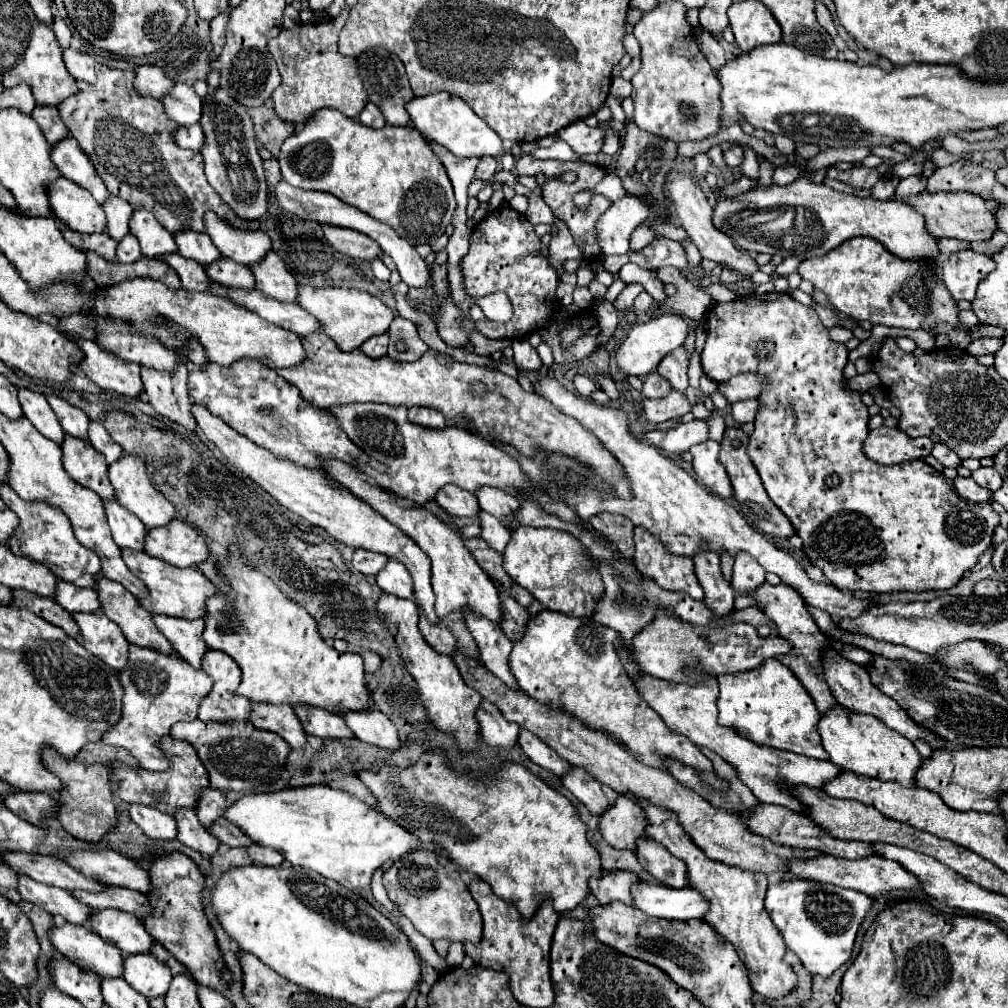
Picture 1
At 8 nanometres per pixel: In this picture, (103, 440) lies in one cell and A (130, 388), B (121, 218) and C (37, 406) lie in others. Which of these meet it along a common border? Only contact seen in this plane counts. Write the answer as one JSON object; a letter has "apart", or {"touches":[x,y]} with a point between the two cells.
{"A":"apart","B":"apart","C":"apart"}

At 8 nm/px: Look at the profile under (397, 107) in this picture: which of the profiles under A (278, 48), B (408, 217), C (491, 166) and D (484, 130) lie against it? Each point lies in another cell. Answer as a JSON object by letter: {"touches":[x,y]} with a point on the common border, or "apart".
{"A":{"touches":[361,79]},"B":{"touches":[397,125]},"C":"apart","D":{"touches":[407,110]}}

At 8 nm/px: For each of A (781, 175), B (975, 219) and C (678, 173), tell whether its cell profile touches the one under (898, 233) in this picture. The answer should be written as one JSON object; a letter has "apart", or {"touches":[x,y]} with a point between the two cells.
{"A":{"touches":[788,183]},"B":{"touches":[921,215]},"C":{"touches":[727,235]}}

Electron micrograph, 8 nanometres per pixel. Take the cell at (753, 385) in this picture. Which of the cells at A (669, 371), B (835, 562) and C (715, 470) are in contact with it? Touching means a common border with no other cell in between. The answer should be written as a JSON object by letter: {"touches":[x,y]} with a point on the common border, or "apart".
{"A":"apart","B":{"touches":[748,372]},"C":"apart"}

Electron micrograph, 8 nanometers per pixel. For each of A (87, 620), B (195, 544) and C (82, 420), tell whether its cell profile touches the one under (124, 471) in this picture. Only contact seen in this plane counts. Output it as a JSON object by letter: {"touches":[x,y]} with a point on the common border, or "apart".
{"A":"apart","B":{"touches":[161,526]},"C":"apart"}

